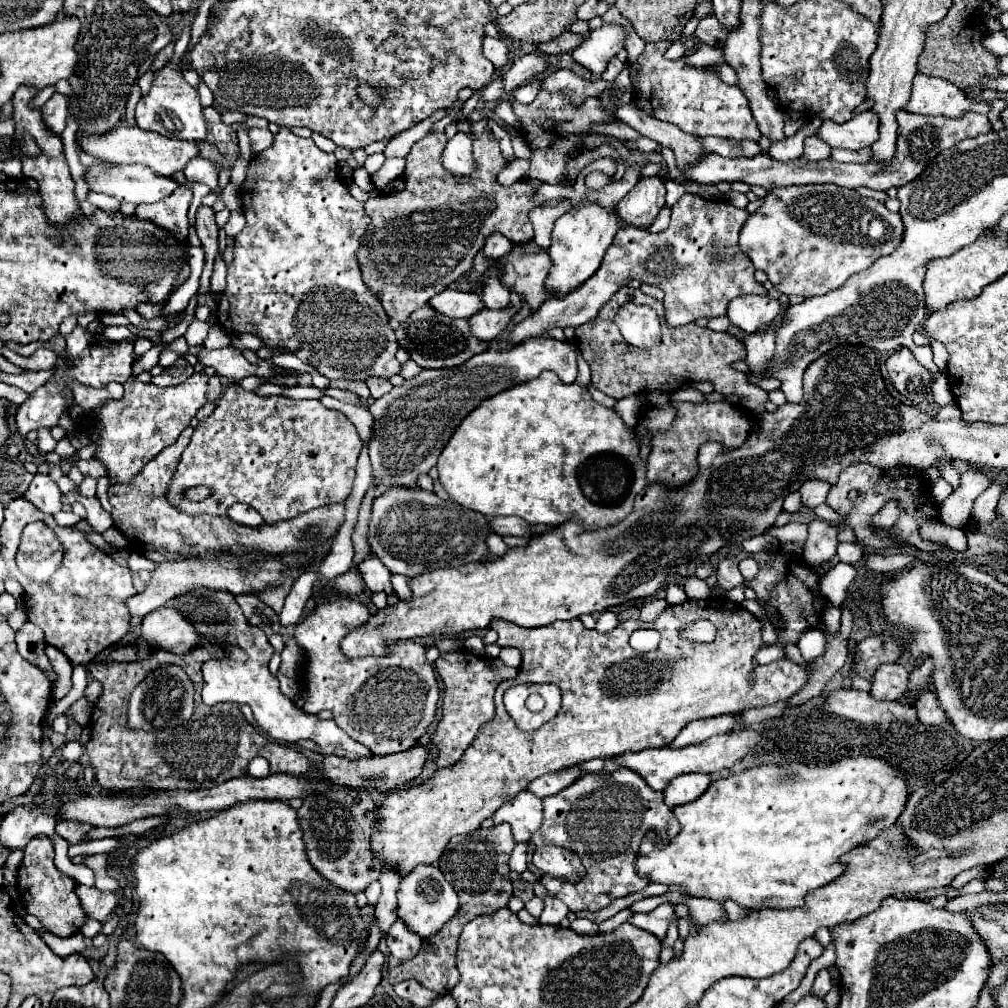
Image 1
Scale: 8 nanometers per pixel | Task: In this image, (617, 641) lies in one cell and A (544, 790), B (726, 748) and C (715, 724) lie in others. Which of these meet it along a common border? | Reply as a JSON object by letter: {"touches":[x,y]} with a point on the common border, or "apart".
{"A":{"touches":[551,772]},"B":{"touches":[638,751]},"C":{"touches":[699,719]}}

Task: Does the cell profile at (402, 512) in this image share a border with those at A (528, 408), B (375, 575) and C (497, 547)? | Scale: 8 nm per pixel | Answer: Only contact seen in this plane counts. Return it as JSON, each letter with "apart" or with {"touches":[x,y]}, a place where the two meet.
{"A":{"touches":[469,508]},"B":{"touches":[382,563]},"C":{"touches":[487,545]}}

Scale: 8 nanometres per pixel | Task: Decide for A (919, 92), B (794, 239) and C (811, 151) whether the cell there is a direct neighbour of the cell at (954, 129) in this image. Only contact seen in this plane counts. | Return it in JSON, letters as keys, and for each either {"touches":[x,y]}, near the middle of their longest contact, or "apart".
{"A":{"touches":[944,115]},"B":{"touches":[813,183]},"C":{"touches":[814,161]}}

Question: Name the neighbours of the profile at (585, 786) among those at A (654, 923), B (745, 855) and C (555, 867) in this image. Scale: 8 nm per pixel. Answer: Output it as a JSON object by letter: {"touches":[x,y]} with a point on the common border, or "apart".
{"A":"apart","B":{"touches":[658,842]},"C":{"touches":[568,850]}}

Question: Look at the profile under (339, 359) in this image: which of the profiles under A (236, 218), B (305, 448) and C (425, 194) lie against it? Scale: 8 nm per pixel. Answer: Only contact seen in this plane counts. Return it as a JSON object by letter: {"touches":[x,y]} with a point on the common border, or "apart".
{"A":{"touches":[244,222]},"B":"apart","C":{"touches":[360,269]}}

